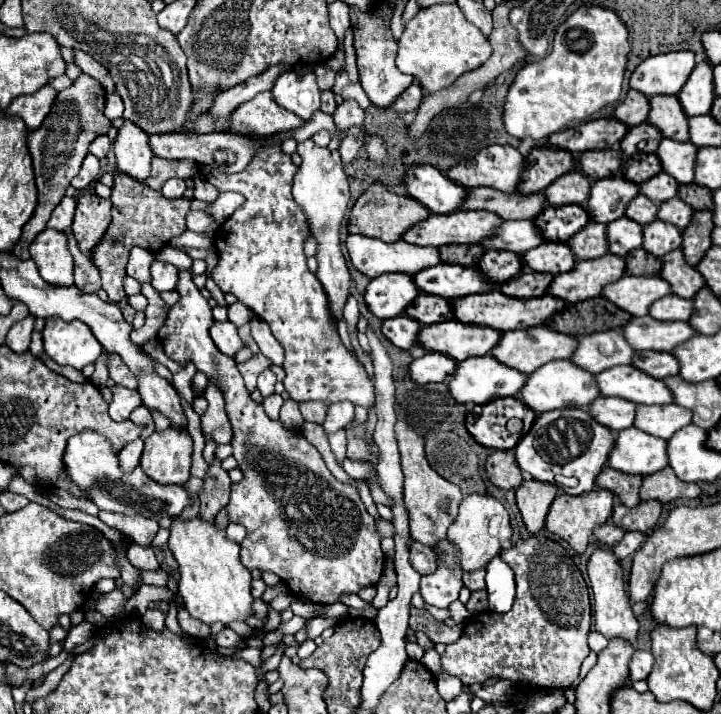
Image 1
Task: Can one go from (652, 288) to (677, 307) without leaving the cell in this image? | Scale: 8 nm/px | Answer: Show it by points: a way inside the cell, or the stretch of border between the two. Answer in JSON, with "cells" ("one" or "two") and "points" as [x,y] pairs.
{"cells":"two","points":[[648,315],[649,308],[651,307],[651,304],[653,304],[653,302],[656,302],[657,300],[663,298],[663,296],[668,296],[672,293]]}

